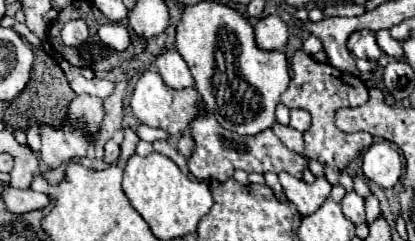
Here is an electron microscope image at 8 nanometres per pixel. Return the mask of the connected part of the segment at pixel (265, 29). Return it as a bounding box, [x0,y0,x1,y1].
[254,16,288,50]

